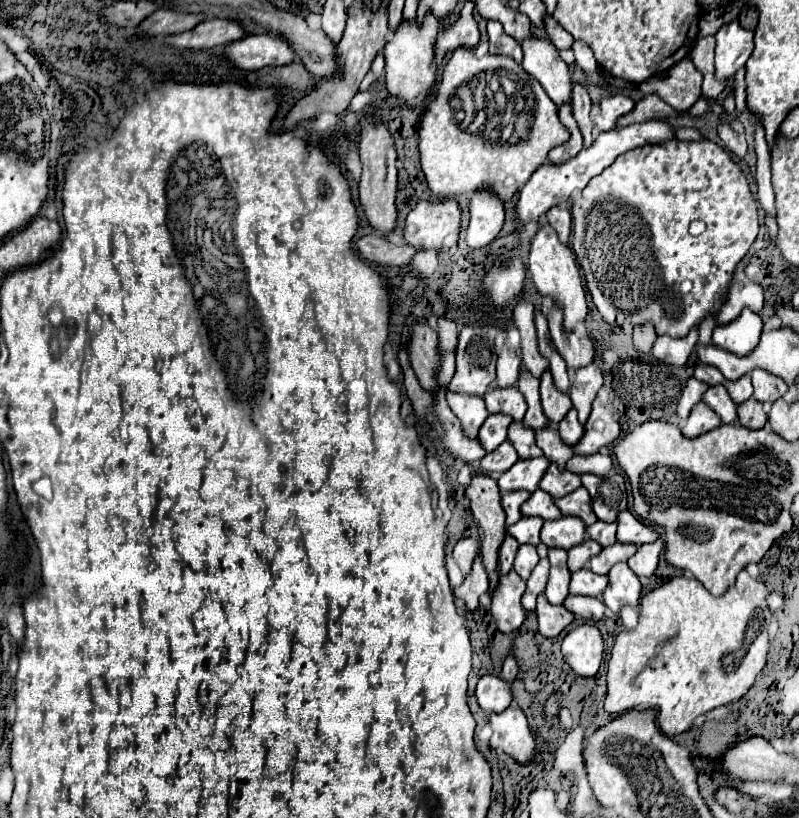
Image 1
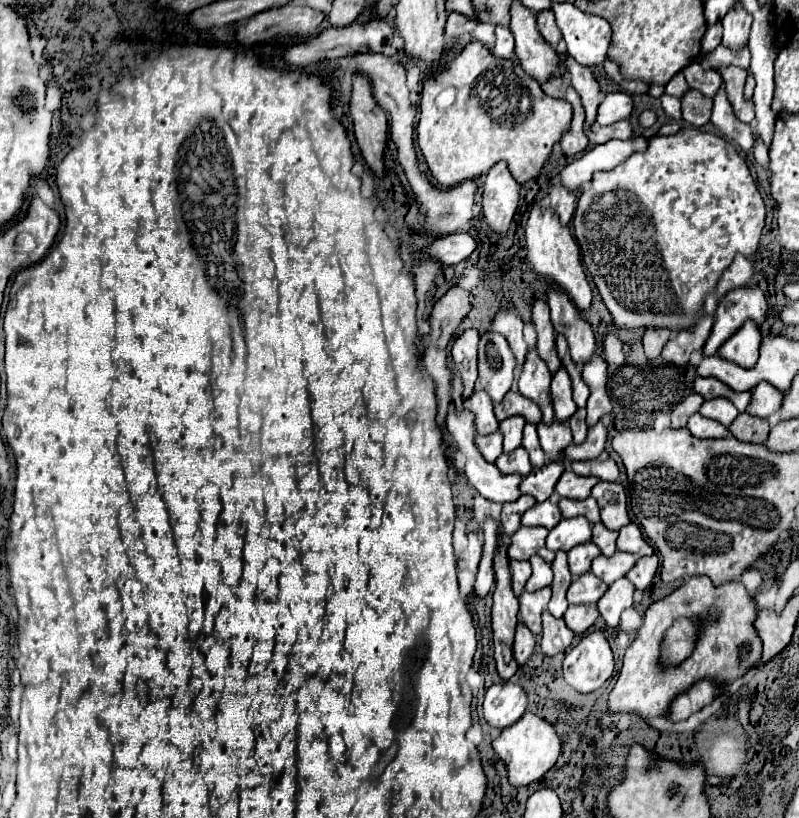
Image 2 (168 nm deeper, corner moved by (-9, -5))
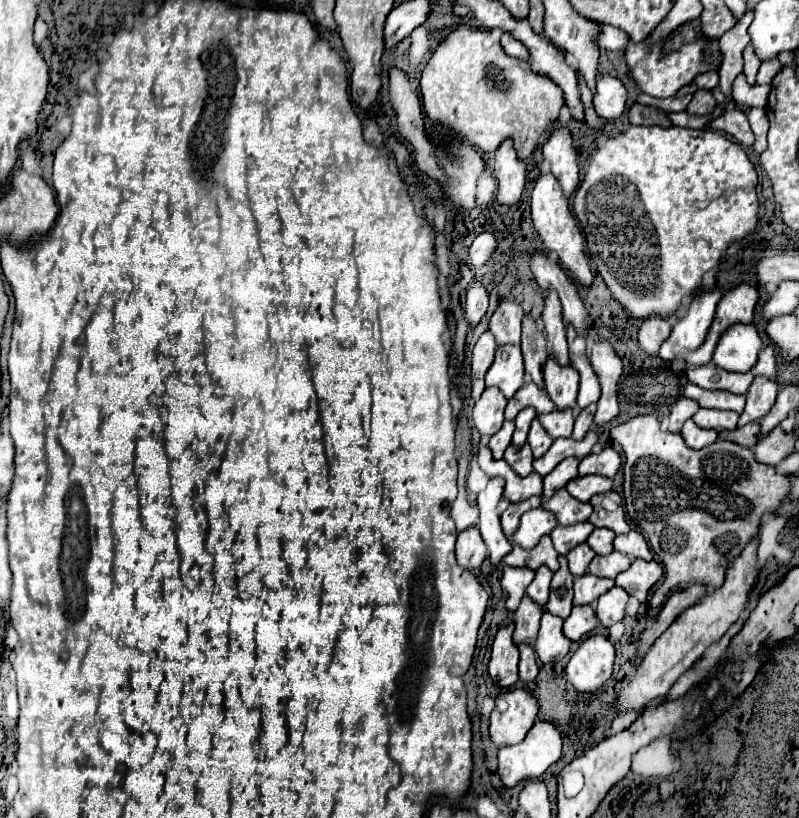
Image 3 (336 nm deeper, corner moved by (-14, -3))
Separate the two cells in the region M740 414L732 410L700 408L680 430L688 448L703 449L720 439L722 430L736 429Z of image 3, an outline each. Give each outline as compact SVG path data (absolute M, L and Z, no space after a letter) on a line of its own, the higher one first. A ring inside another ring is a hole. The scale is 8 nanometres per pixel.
M700 408L693 415L693 421L703 429L722 430L736 429L738 427L740 414L732 410Z
M693 418L685 421L680 434L691 450L703 449L703 447L707 447L707 445L711 445L720 439L720 432L717 432L716 429L703 429L703 427L699 427L693 421Z

